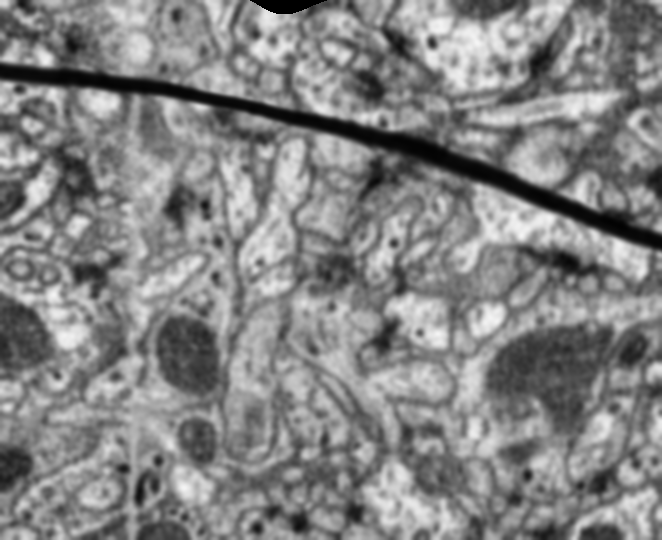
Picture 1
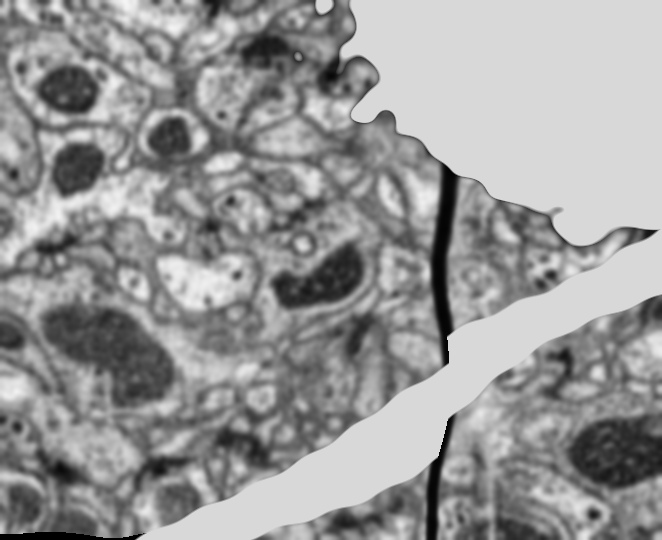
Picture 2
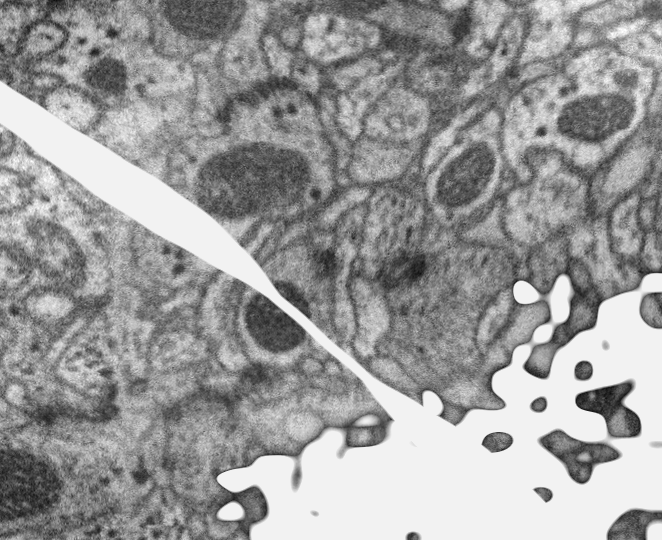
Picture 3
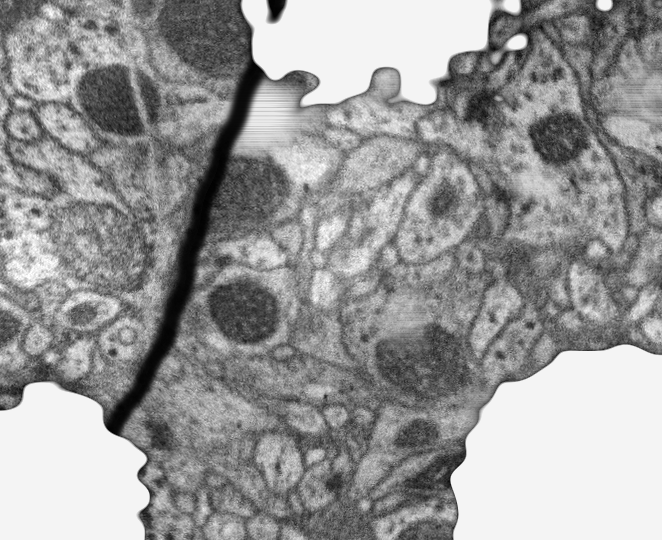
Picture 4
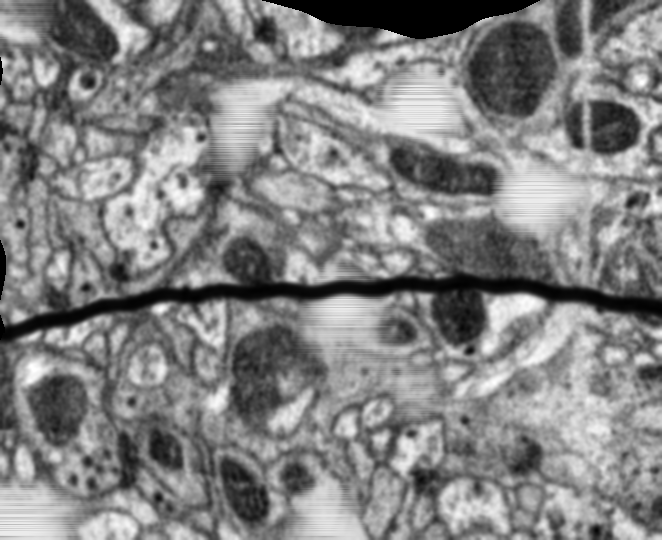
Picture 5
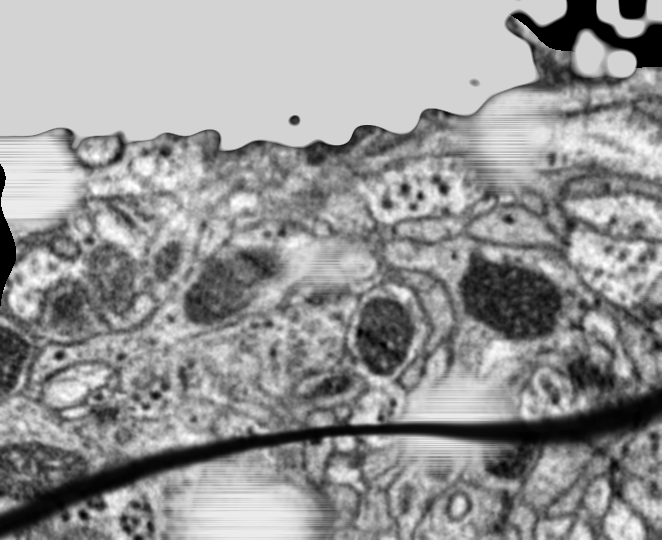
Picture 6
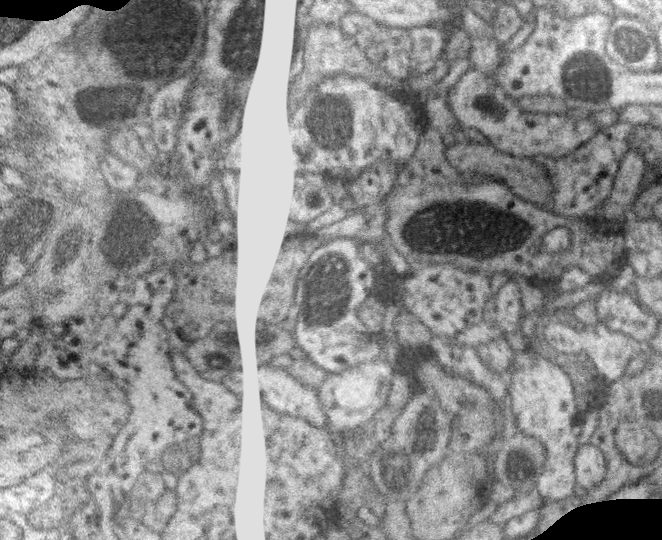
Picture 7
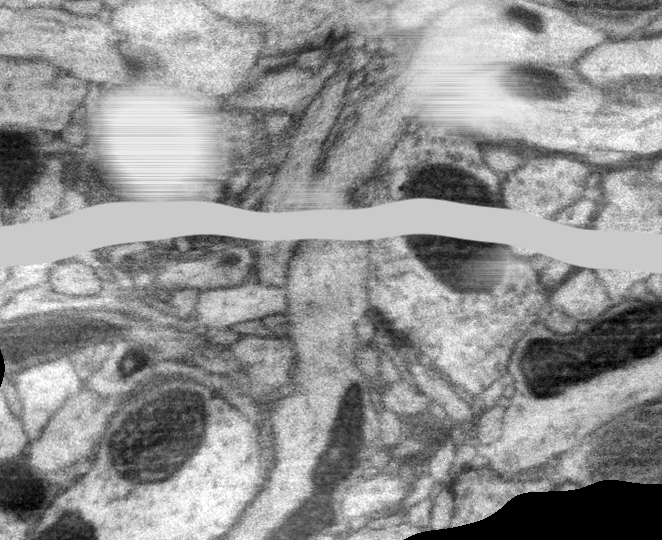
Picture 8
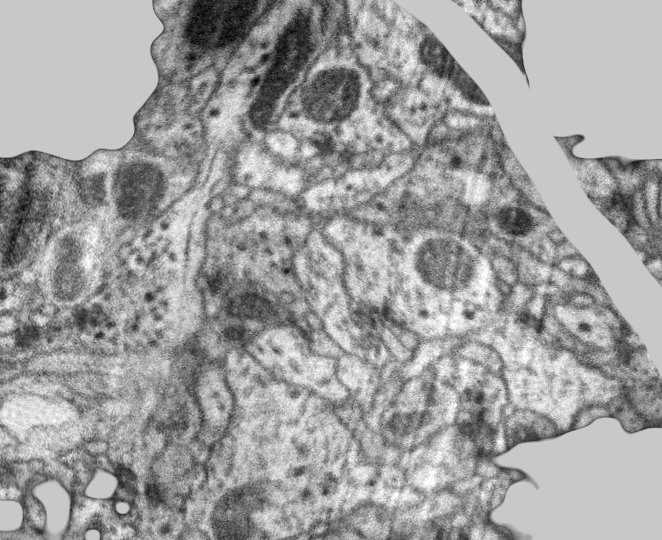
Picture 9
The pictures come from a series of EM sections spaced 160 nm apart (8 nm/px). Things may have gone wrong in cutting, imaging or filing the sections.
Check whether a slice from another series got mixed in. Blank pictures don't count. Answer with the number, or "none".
8

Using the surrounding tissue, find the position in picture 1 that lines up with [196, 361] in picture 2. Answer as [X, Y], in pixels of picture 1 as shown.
[432, 394]

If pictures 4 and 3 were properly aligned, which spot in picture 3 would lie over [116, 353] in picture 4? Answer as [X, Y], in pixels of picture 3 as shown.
[84, 364]

